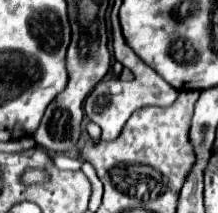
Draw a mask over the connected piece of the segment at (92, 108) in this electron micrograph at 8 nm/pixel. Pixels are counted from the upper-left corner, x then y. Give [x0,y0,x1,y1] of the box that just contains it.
[85,21,177,141]

